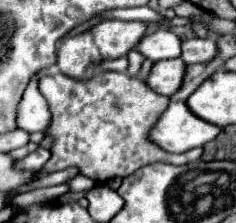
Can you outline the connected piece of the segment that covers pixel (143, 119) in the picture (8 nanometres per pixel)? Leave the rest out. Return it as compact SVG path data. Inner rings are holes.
M102 71L102 73L98 73L90 79L82 79L82 81L72 79L64 73L42 75L40 77L40 93L48 101L48 107L52 113L50 125L44 131L44 135L52 137L52 149L50 149L52 157L48 159L48 163L42 169L46 173L60 171L66 167L78 167L80 173L90 177L92 181L106 183L114 177L128 177L136 169L150 165L150 163L162 161L162 163L172 163L172 165L186 165L186 163L196 161L202 155L202 149L192 149L184 155L172 155L172 153L164 153L162 149L156 149L156 145L148 145L146 133L154 125L154 121L158 121L160 113L168 107L170 99L154 93L144 81L140 81L136 77L128 77L126 73Z

